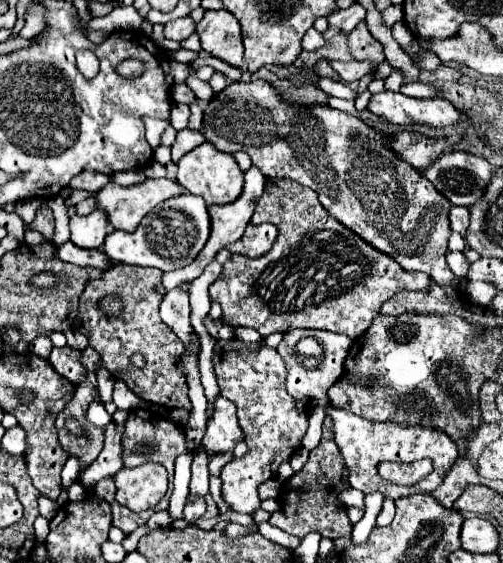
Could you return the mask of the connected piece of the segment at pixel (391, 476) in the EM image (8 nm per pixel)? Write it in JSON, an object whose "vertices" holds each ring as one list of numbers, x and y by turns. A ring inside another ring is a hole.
{"vertices":[[421,459,421,461,413,461,413,463,389,463,385,461,383,465,379,465,379,475,383,479,399,485,415,485,421,479,427,477,427,473,431,473,433,469,433,461,431,459]]}

